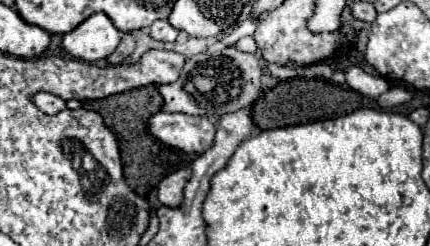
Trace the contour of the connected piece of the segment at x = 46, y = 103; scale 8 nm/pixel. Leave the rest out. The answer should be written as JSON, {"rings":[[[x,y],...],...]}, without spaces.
{"rings":[[[37,92],[31,96],[31,100],[45,114],[57,114],[57,112],[65,110],[65,102],[59,96],[49,94],[49,92]]]}

